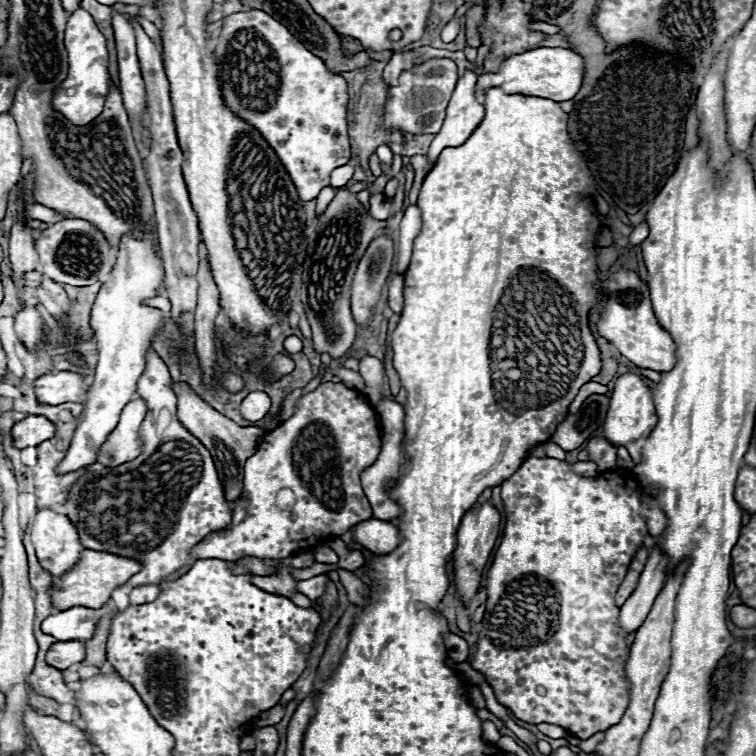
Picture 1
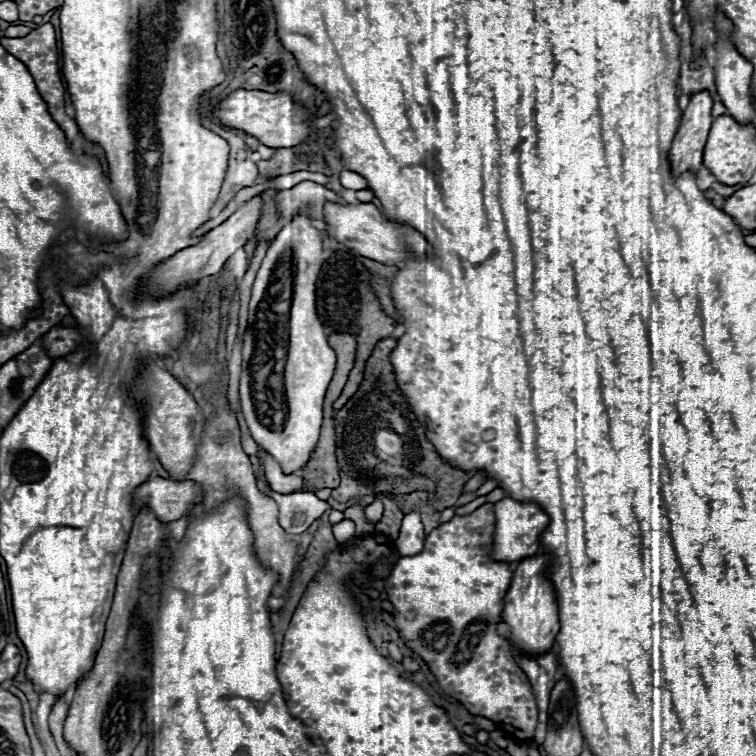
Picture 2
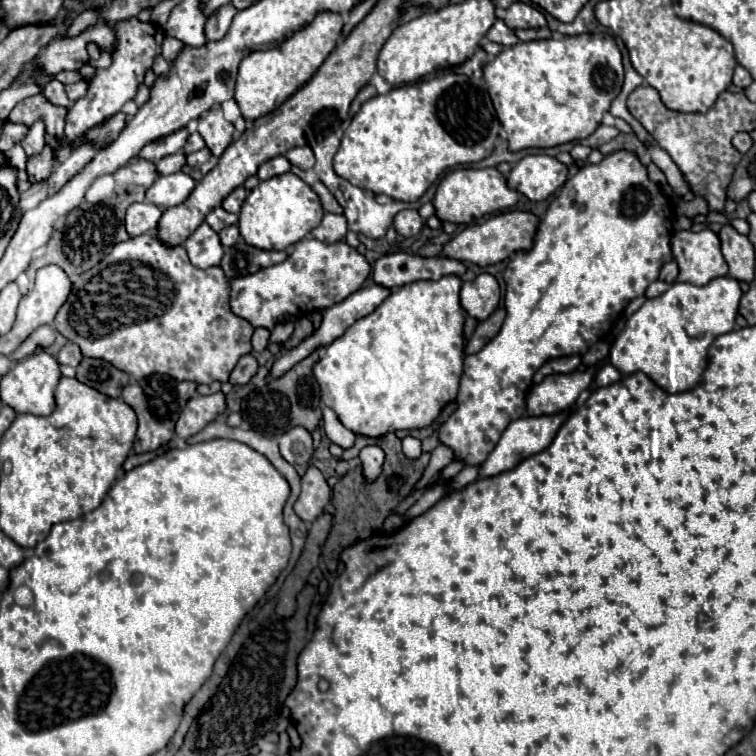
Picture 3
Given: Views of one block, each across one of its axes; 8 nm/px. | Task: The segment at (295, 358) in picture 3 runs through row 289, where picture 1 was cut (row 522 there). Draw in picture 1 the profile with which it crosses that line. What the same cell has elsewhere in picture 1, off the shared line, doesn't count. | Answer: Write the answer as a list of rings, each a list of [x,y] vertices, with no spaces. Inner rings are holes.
[[[376,518],[356,524],[352,532],[354,532],[354,540],[360,542],[364,548],[368,548],[374,554],[390,554],[402,544],[400,530],[394,524],[376,520]]]

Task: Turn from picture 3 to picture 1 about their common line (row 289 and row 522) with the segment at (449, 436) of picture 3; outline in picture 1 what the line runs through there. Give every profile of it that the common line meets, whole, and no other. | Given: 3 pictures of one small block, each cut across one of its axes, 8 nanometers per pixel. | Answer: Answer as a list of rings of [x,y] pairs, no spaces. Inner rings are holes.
[[[528,458],[504,484],[502,484],[502,502],[506,512],[506,526],[502,542],[494,554],[494,562],[488,570],[488,600],[486,600],[486,614],[484,614],[484,628],[478,634],[476,652],[472,660],[472,668],[482,672],[486,676],[486,682],[492,686],[496,700],[506,706],[516,718],[528,722],[528,724],[556,724],[564,730],[570,730],[580,740],[586,740],[594,736],[596,732],[608,730],[612,724],[620,722],[620,716],[624,716],[624,710],[630,702],[630,682],[626,678],[624,666],[630,656],[630,642],[628,634],[618,626],[620,608],[614,602],[616,588],[622,584],[626,570],[642,546],[648,530],[646,530],[646,518],[648,518],[648,506],[640,500],[640,484],[636,476],[630,470],[616,468],[610,472],[602,472],[602,476],[584,478],[578,476],[572,470],[572,464],[566,460],[554,460],[554,458]]]

